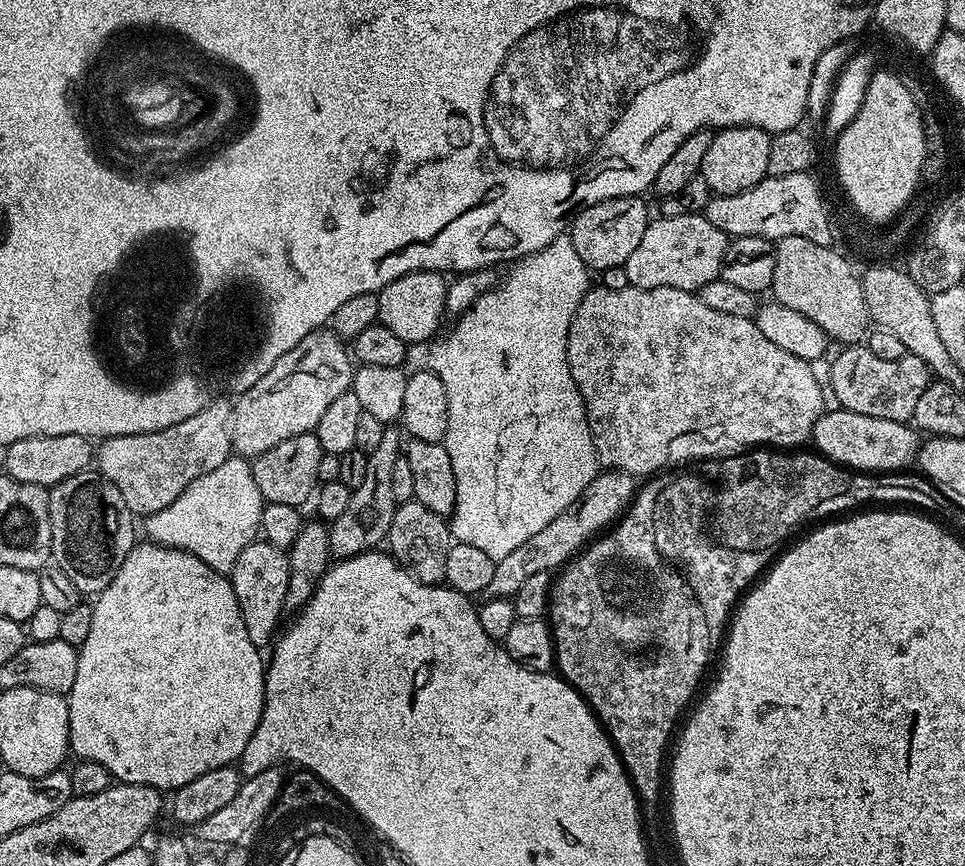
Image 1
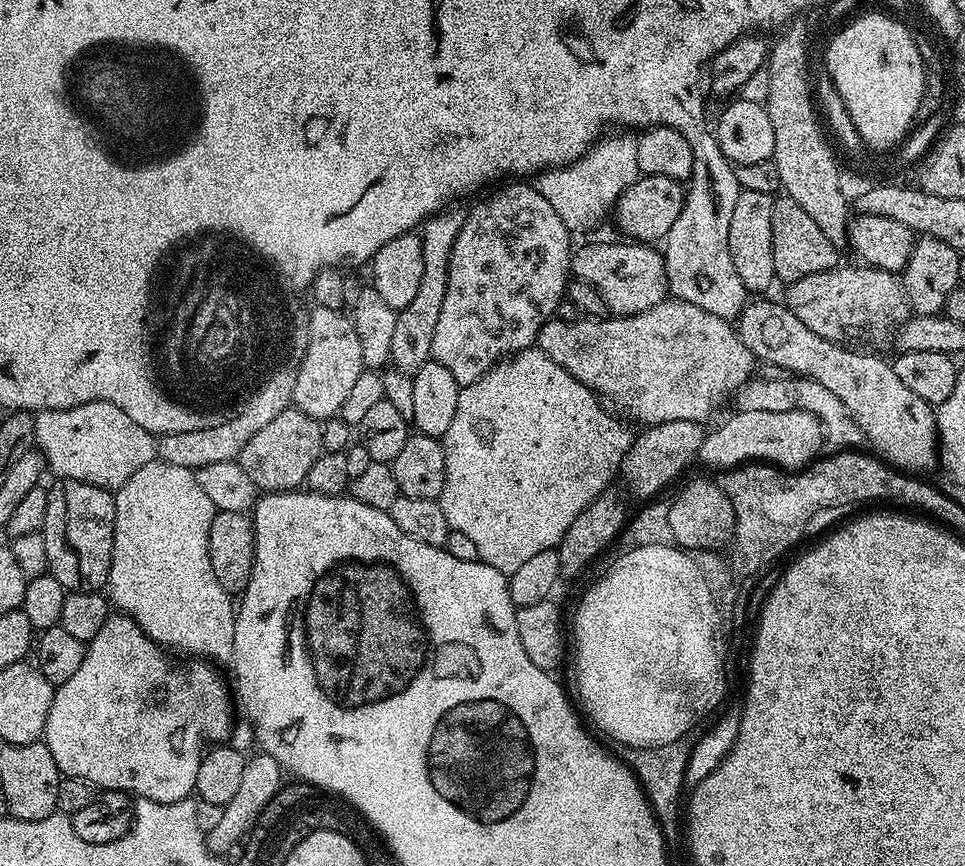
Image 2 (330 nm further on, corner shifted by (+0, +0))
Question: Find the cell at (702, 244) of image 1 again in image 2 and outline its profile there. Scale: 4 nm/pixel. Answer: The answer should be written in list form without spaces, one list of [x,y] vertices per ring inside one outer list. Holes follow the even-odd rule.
[[[648,242],[624,244],[584,244],[572,253],[571,275],[594,286],[605,309],[614,316],[642,314],[669,299],[664,254]]]

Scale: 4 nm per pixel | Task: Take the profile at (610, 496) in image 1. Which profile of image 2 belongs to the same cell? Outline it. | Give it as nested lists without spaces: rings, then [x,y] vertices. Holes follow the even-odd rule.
[[[667,420],[661,424],[654,424],[643,429],[644,432],[635,437],[630,450],[620,463],[619,475],[624,476],[628,488],[640,499],[656,498],[660,491],[687,466],[691,460],[697,459],[700,443],[704,441],[705,429],[694,420]]]

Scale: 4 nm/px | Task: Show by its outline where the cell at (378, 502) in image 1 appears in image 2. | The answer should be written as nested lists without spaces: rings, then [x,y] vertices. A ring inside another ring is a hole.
[[[449,206],[443,212],[429,216],[419,229],[422,242],[422,283],[418,286],[410,306],[399,309],[394,322],[394,335],[390,345],[391,367],[402,374],[413,377],[422,366],[432,359],[432,343],[434,342],[434,325],[438,323],[438,314],[442,311],[442,301],[446,299],[446,282],[450,274],[450,254],[454,250],[454,242],[458,238],[458,230],[464,225],[465,209]]]

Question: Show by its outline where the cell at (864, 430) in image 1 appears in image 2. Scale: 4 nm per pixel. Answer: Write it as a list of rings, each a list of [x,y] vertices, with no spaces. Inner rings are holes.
[[[767,410],[733,411],[729,420],[724,420],[713,432],[709,431],[700,443],[699,463],[709,464],[712,470],[731,470],[749,462],[767,462],[781,470],[800,470],[817,459],[822,433],[820,423],[812,414],[790,410],[786,416],[772,416]]]

